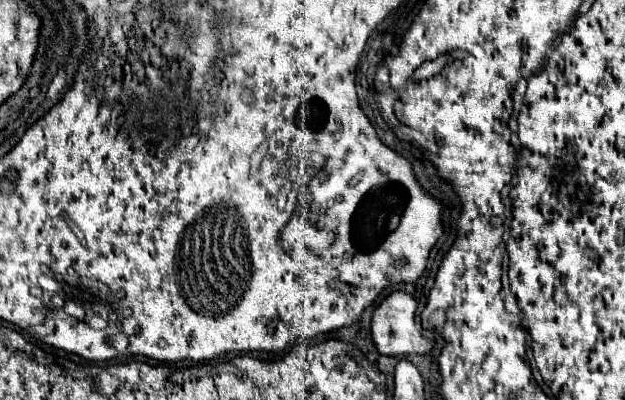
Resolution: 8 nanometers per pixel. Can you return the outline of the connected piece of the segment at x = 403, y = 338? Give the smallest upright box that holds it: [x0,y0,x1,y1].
[371,291,435,357]

